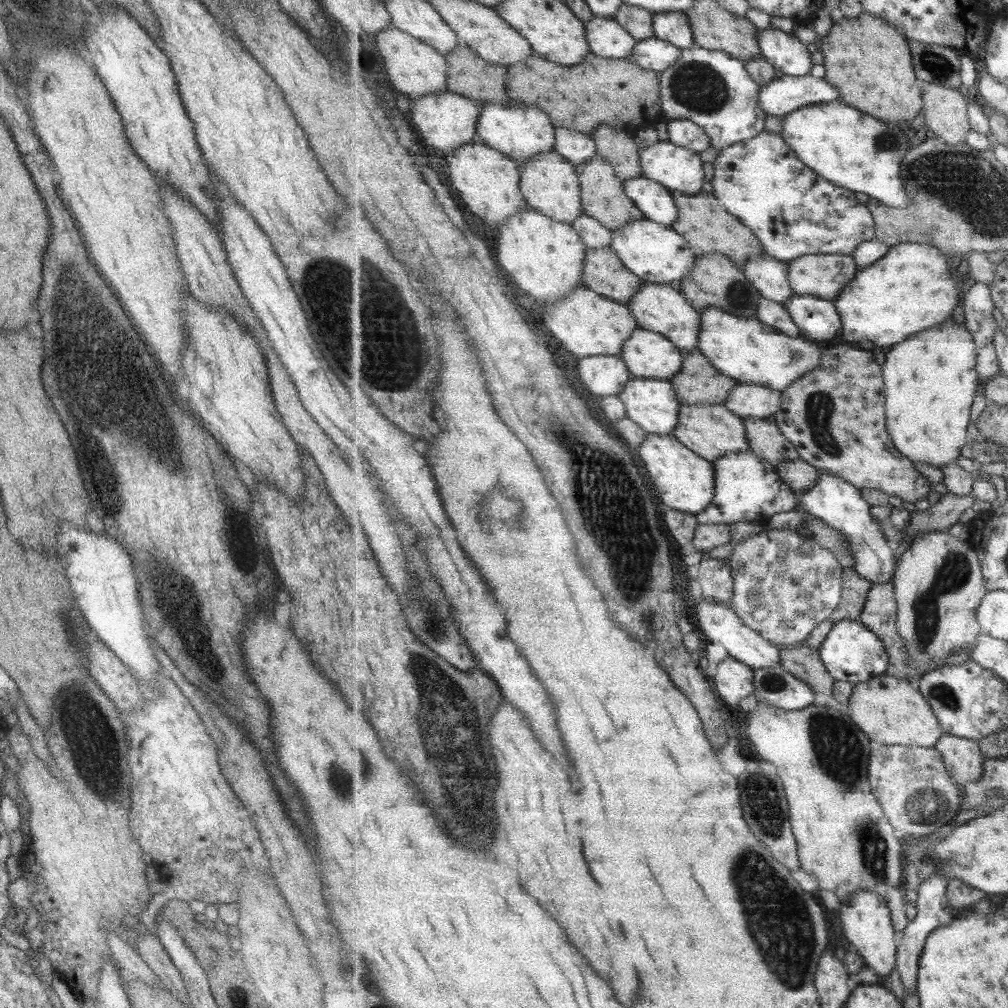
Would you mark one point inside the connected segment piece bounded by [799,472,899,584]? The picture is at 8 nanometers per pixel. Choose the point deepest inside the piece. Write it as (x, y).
(840, 505)

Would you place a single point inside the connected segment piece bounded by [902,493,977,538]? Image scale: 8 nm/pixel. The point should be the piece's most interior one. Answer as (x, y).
(945, 513)

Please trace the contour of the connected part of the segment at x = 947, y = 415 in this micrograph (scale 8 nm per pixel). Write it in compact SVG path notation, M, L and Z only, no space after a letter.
M949 317L945 322L932 326L915 333L904 343L894 345L892 348L885 350L884 377L886 380L886 415L888 418L888 431L894 440L895 448L907 456L911 462L925 463L935 468L941 469L947 464L956 463L956 458L961 456L961 448L968 443L967 428L971 420L971 406L975 402L977 391L982 390L983 381L977 372L978 366L978 346L976 345L974 334L968 329L966 323L955 322L955 318Z

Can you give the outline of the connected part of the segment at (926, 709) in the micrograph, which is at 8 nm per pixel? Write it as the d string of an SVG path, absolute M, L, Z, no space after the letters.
M885 674L854 685L849 710L852 719L873 742L933 748L945 734L930 701L923 696L917 683L909 679Z

